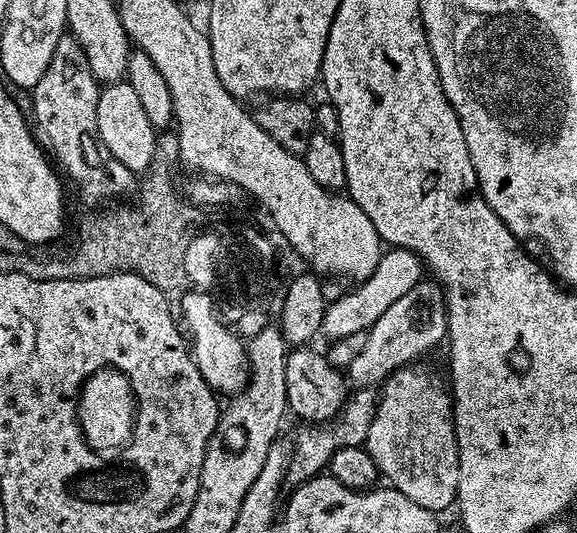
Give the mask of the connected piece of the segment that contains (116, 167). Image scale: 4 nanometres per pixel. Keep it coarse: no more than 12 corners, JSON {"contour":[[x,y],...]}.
{"contour":[[71,35],[31,91],[35,133],[83,196],[134,173],[97,138],[102,91]]}

